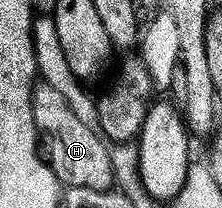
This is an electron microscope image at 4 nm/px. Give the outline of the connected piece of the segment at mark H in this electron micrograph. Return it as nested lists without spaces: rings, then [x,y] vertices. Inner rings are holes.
[[[40,82],[31,95],[31,104],[36,128],[43,130],[44,127],[51,134],[49,165],[59,178],[60,184],[98,191],[112,190],[115,174],[111,164],[111,153],[104,136],[92,124],[81,121],[81,117],[73,113],[69,101],[65,101],[65,97],[61,97],[61,93],[53,89],[53,85]]]

